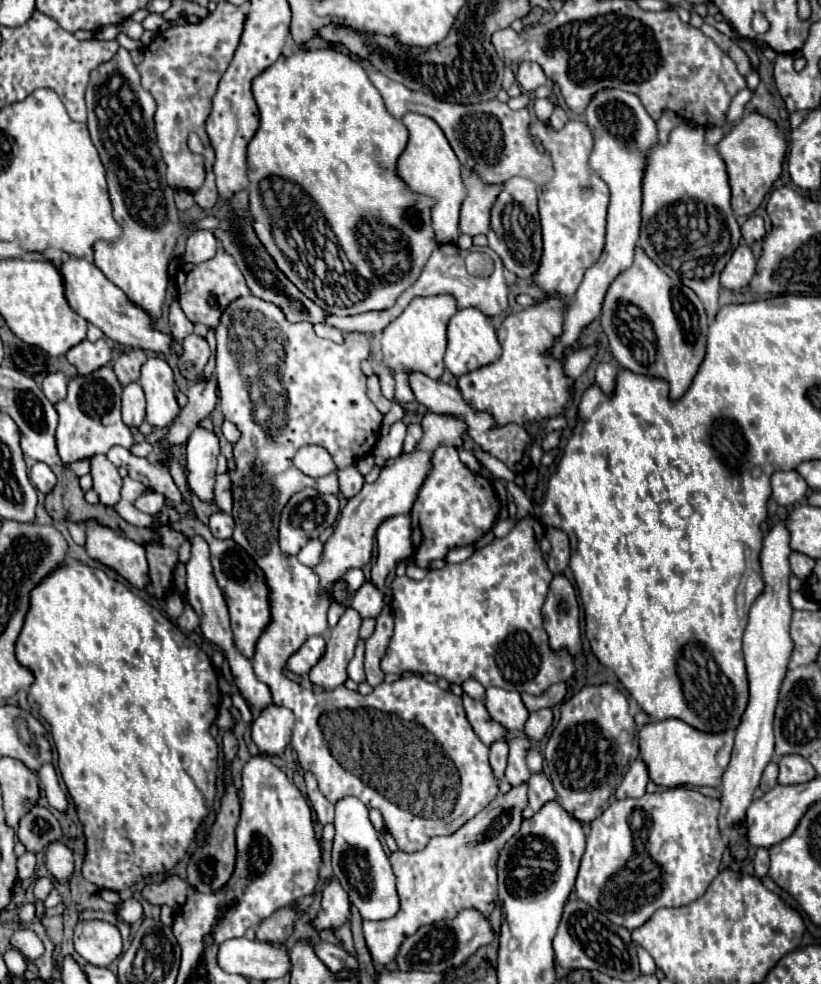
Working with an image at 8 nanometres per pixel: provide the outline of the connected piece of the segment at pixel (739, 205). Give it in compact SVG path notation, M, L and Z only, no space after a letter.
M757 112L745 116L721 138L721 142L717 144L717 152L721 154L727 166L729 186L733 192L731 206L735 214L749 216L763 202L765 194L771 190L773 182L779 178L783 170L785 150L787 150L787 142L785 136L777 130L777 124Z

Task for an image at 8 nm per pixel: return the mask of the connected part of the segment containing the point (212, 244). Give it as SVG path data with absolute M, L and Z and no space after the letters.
M195 230L187 238L187 250L183 254L183 260L191 264L201 264L213 258L215 252L217 252L215 236L209 230Z

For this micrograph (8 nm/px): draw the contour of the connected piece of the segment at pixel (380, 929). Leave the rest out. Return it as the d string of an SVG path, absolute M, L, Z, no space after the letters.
M527 784L515 786L507 794L499 794L455 834L437 836L425 850L415 854L391 854L401 910L391 920L363 922L367 946L379 966L389 964L397 956L401 942L425 924L455 918L465 908L477 908L485 916L493 912L497 902L497 858L505 842L521 828L527 804Z

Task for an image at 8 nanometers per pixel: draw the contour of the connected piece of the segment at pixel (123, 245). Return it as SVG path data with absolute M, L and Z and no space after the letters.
M119 48L113 60L101 64L97 70L91 72L91 82L85 92L87 114L89 114L89 132L91 140L101 156L101 162L107 170L107 184L113 204L113 216L121 224L123 234L113 244L97 242L95 244L95 266L117 286L125 292L125 296L139 308L143 308L153 322L161 318L161 308L165 302L167 292L167 262L175 248L177 238L181 236L179 212L173 202L173 188L165 182L165 162L161 158L161 150L155 138L153 114L155 114L155 100L153 96L141 86L139 72L125 48Z

